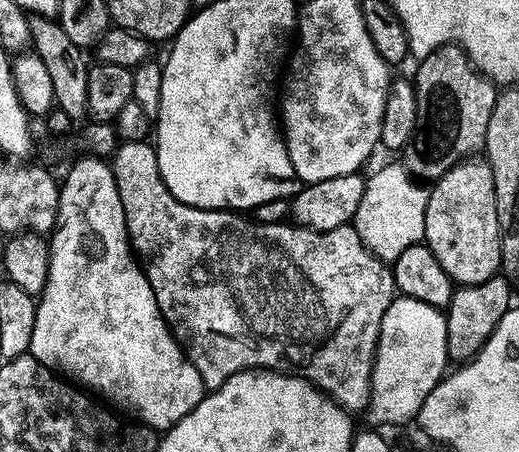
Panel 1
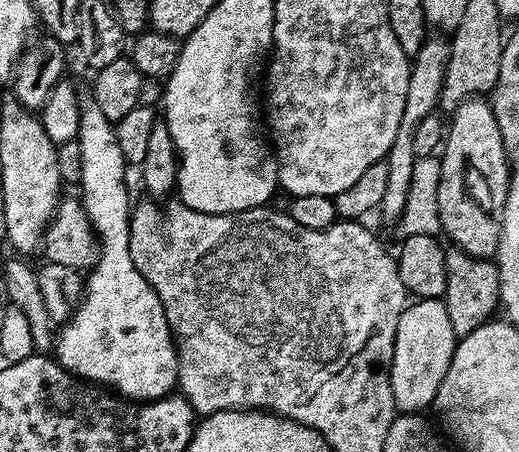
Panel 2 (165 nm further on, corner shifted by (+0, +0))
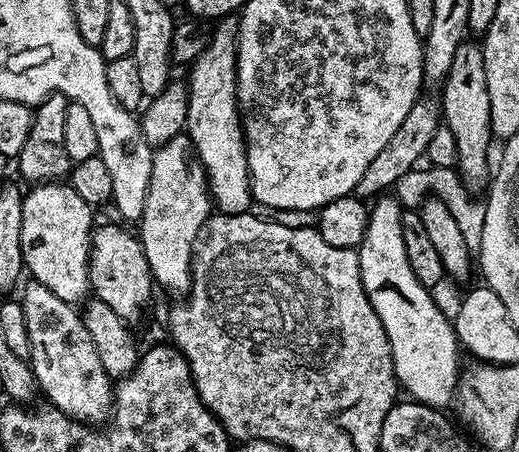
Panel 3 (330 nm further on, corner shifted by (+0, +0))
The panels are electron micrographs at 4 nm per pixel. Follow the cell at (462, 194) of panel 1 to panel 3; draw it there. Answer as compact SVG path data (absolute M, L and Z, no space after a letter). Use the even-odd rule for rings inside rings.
M465 39L454 53L454 62L442 85L442 120L458 142L458 162L456 168L460 179L469 186L475 186L489 179L488 147L494 144L490 126L490 96L486 90L486 62L484 49L475 39Z

